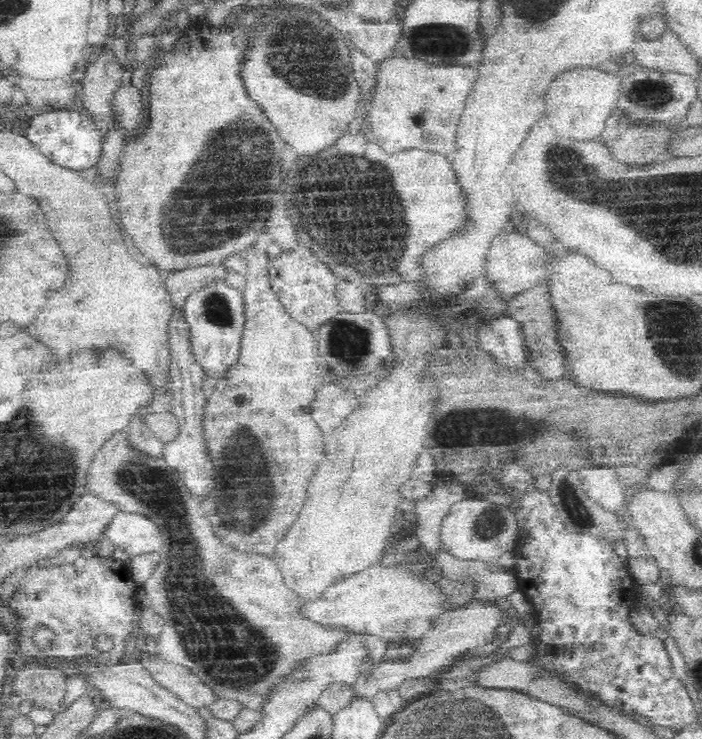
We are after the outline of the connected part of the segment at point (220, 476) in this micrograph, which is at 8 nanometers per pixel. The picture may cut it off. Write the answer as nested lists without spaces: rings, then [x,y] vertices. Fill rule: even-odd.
[[[256,242],[250,249],[243,252],[243,258],[246,259],[246,290],[244,290],[243,300],[244,303],[244,314],[246,316],[246,326],[244,326],[244,336],[242,336],[242,348],[240,348],[240,358],[238,362],[230,367],[227,375],[220,379],[220,382],[215,381],[216,390],[211,390],[210,393],[206,394],[206,410],[204,410],[204,436],[208,440],[208,450],[210,450],[210,458],[214,462],[214,468],[216,468],[216,488],[214,492],[210,492],[210,496],[204,498],[202,502],[202,508],[206,508],[208,514],[204,514],[204,518],[210,520],[216,536],[222,538],[224,544],[230,544],[234,546],[236,550],[240,552],[252,552],[252,554],[264,554],[264,556],[272,556],[274,554],[274,548],[276,544],[282,540],[284,532],[290,528],[290,524],[296,520],[304,500],[306,500],[306,488],[308,488],[308,482],[318,466],[318,462],[322,460],[322,452],[324,452],[324,434],[318,430],[316,422],[312,420],[310,416],[310,406],[314,402],[314,396],[316,396],[316,390],[324,384],[324,374],[320,370],[320,360],[316,356],[316,336],[306,330],[300,322],[296,322],[286,310],[281,300],[278,299],[276,293],[271,289],[270,279],[268,278],[269,266],[271,261],[268,259],[268,254],[263,249],[263,242]]]

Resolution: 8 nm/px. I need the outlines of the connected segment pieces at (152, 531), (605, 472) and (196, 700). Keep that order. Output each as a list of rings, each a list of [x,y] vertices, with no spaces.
[[[120,511],[106,527],[107,537],[117,547],[126,551],[131,560],[135,556],[158,552],[162,548],[160,528],[146,516]]]
[[[590,467],[579,470],[584,492],[607,511],[621,512],[624,508],[624,486],[618,482],[614,468]]]
[[[156,656],[146,662],[146,668],[159,686],[171,691],[179,700],[193,708],[208,709],[219,699],[208,684],[184,666],[164,661]]]

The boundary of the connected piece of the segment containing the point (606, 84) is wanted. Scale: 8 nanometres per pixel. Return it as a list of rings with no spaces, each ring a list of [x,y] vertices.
[[[572,68],[560,74],[546,92],[548,118],[552,118],[552,128],[556,134],[572,140],[594,140],[600,136],[610,112],[616,106],[621,79],[600,72],[598,68]]]

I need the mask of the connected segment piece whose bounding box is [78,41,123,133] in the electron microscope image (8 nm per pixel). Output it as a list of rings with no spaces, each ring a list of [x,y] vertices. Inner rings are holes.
[[[108,41],[105,50],[83,69],[85,77],[80,80],[83,92],[79,94],[78,106],[88,113],[97,129],[103,133],[116,124],[110,102],[123,75],[120,65]]]

